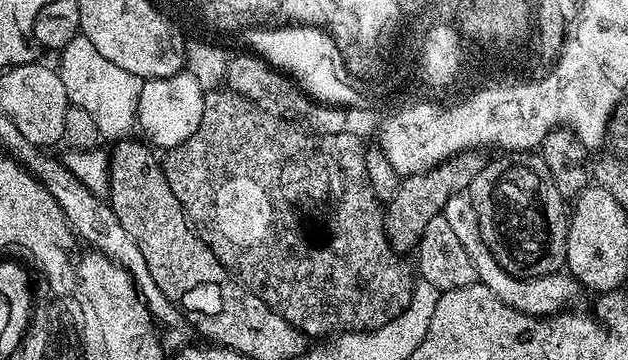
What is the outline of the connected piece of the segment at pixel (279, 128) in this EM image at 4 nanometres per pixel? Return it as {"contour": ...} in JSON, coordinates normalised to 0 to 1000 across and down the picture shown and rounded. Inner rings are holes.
{"contour":[[[350,242],[328,261],[323,272],[323,317],[320,319],[320,342],[314,353],[314,364],[307,364],[307,375],[301,375],[301,386],[295,386],[295,397],[288,397],[282,408],[264,417],[263,433],[258,439],[256,456],[263,497],[269,497],[269,522],[275,531],[275,542],[282,542],[282,564],[288,564],[291,594],[298,603],[298,617],[304,633],[311,639],[311,650],[318,658],[326,678],[336,689],[339,708],[361,747],[369,769],[379,775],[385,789],[392,792],[401,814],[409,817],[417,836],[428,853],[435,853],[435,864],[441,864],[460,897],[467,897],[467,908],[473,908],[479,922],[489,928],[490,939],[514,936],[519,925],[546,925],[540,931],[559,931],[553,925],[572,925],[576,914],[616,914],[626,886],[632,886],[632,875],[639,875],[645,864],[645,853],[651,853],[651,831],[654,828],[654,806],[658,800],[658,778],[654,781],[654,758],[658,769],[658,747],[646,736],[643,717],[631,703],[629,689],[619,675],[616,647],[610,639],[610,608],[613,600],[611,572],[596,539],[594,519],[589,517],[588,486],[583,481],[583,442],[580,436],[581,403],[573,383],[545,369],[543,375],[518,375],[516,381],[500,378],[481,358],[475,347],[463,344],[462,336],[449,336],[441,319],[432,314],[430,300],[409,292],[395,269],[385,269],[381,258],[371,258],[360,242]]]}

